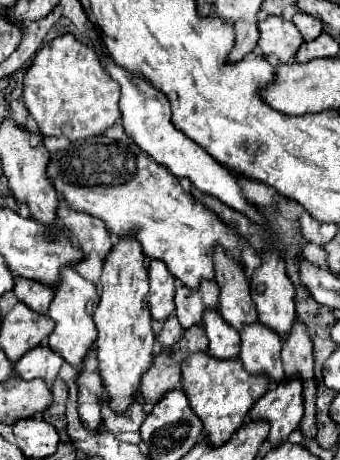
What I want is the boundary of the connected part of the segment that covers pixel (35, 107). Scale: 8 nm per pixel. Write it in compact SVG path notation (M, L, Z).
M62 35L52 39L48 45L44 45L32 65L28 67L24 75L24 105L34 117L34 121L40 127L42 135L52 135L52 137L66 137L70 141L84 139L84 137L94 137L94 135L104 135L118 119L120 119L120 109L118 109L118 85L108 77L104 71L102 63L98 61L98 55L92 47L76 41L74 35Z

